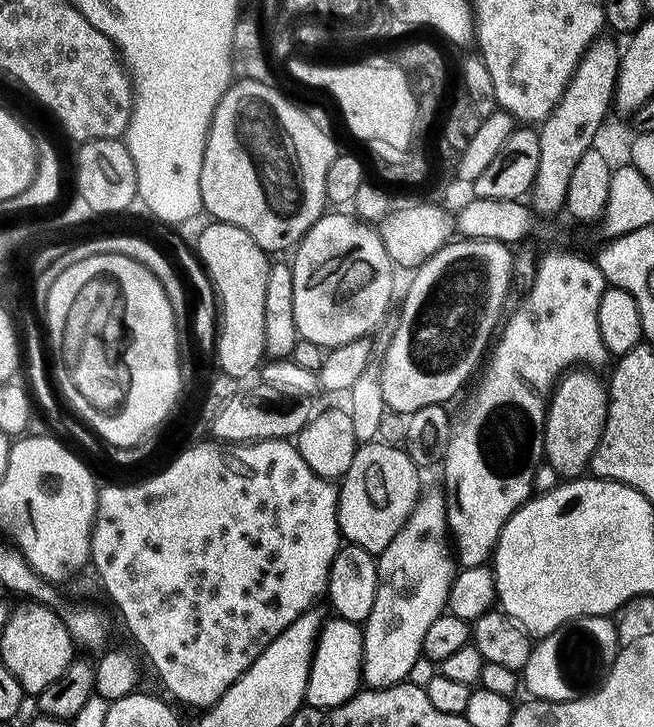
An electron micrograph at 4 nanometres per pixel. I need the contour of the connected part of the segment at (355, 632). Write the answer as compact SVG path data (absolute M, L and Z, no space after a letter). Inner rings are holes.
M325 619L320 637L316 639L316 652L312 656L310 674L304 695L309 708L333 708L344 704L362 688L360 667L364 657L363 627L349 620Z

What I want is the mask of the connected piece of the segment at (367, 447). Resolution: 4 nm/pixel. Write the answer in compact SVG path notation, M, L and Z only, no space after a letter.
M364 442L357 447L354 462L350 462L350 470L339 481L338 495L338 526L340 535L349 544L362 546L362 550L378 554L390 546L390 542L402 530L402 526L416 509L416 501L420 499L422 485L420 485L421 469L412 461L403 447L395 448L392 444L381 442Z

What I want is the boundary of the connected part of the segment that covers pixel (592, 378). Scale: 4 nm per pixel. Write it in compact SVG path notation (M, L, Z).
M580 366L564 373L556 382L548 402L548 412L544 415L543 459L561 478L580 478L589 471L592 455L602 438L602 430L608 417L608 390L605 381L595 376L595 371Z

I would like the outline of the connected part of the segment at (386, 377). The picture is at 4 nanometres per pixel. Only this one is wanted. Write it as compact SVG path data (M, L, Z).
M456 238L411 273L400 321L394 324L392 340L383 349L384 360L379 363L385 409L407 414L422 410L422 406L447 405L448 399L458 395L460 387L477 375L506 312L503 302L511 286L513 253L500 240Z

